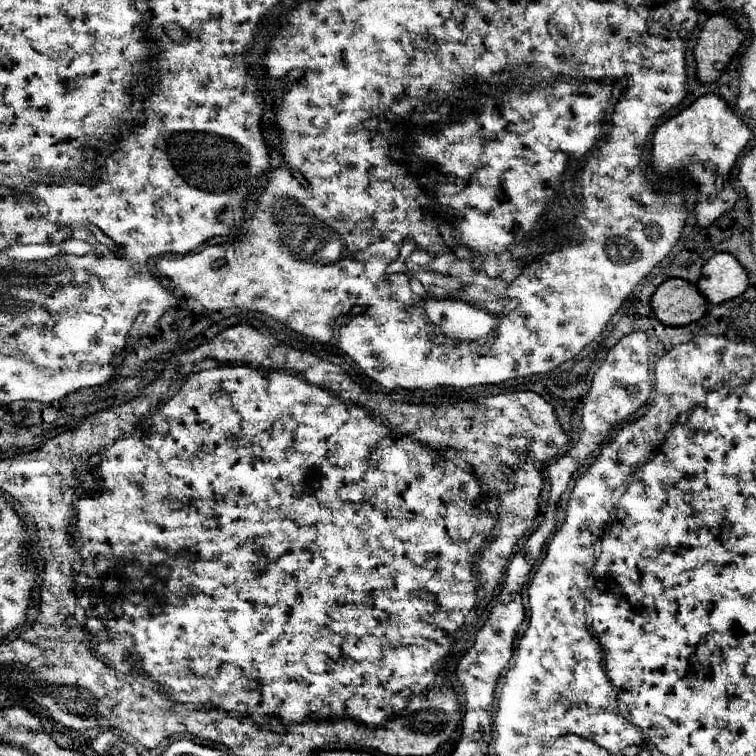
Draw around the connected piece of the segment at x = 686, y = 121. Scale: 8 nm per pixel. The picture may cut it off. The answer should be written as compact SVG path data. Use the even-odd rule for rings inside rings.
M706 94L692 106L666 120L654 134L652 166L658 174L672 170L686 170L700 188L700 202L696 204L698 226L710 226L722 214L734 208L738 192L730 186L728 176L742 148L754 138L752 130L734 114L726 100L718 94ZM710 178L710 182L708 182Z

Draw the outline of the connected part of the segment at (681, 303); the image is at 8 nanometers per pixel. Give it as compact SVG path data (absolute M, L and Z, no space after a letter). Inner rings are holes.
M668 278L654 292L652 308L662 324L686 326L706 314L708 300L696 284L682 278Z

